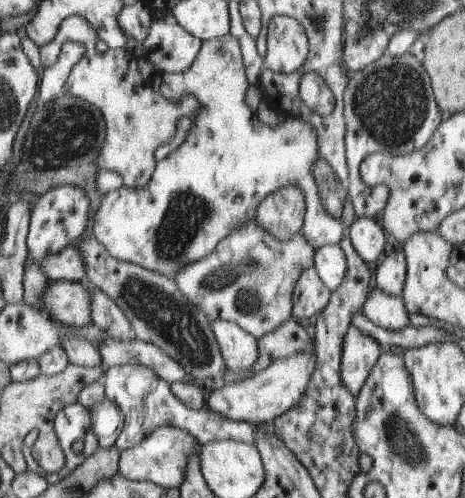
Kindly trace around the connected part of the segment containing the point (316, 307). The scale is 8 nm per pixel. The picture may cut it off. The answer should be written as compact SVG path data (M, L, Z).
M314 267L307 269L298 279L294 290L292 316L300 321L311 322L330 304L333 291L322 282Z

